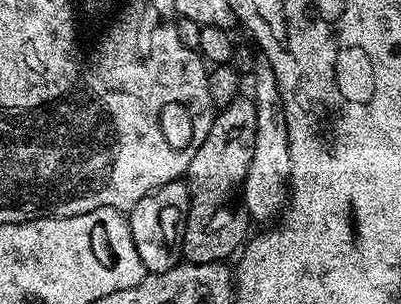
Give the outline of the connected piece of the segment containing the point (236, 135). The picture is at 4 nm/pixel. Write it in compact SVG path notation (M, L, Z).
M235 98L214 114L213 124L203 145L199 145L195 157L191 157L187 172L189 216L181 242L182 256L188 262L219 263L228 260L228 255L246 242L251 220L245 212L239 192L247 177L254 149L255 105L252 98Z

